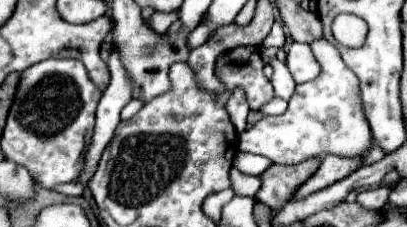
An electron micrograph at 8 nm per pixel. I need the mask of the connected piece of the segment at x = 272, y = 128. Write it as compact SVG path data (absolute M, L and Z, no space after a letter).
M326 39L314 41L312 51L322 65L320 77L296 85L288 109L276 117L262 117L252 129L238 137L238 149L268 157L274 163L292 165L314 155L364 157L370 153L374 139L362 107L360 87L354 73L344 65L340 53Z

